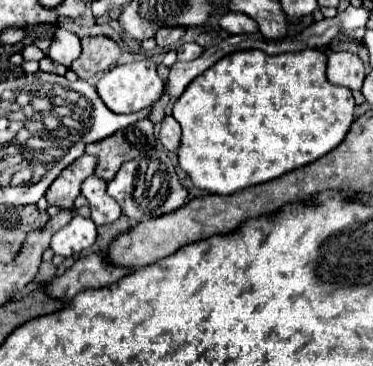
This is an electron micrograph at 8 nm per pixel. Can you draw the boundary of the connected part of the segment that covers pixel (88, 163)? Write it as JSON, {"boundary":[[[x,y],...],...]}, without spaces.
{"boundary":[[[84,154],[72,166],[68,166],[68,170],[62,170],[60,178],[56,178],[56,182],[52,182],[52,186],[48,188],[48,202],[60,208],[72,208],[76,196],[80,194],[82,182],[94,174],[96,162],[98,158]]]}

